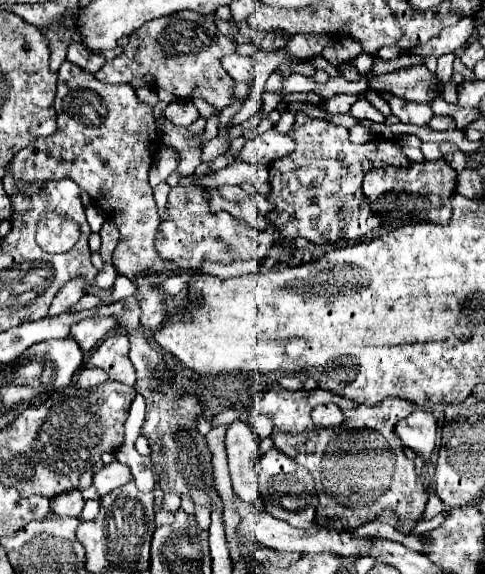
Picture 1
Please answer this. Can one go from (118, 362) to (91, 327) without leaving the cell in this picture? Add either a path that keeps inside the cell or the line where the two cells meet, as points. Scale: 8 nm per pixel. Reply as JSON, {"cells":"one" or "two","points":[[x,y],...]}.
{"cells":"two","points":[[88,355],[112,331],[117,329]]}

